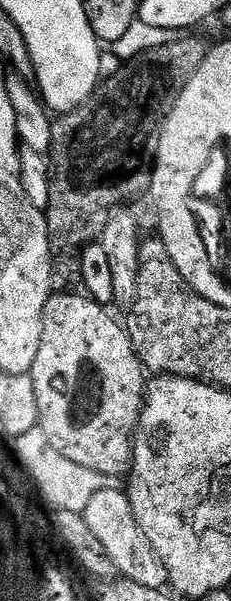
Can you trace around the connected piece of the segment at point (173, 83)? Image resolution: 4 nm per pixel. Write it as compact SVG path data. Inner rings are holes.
M180 35L176 42L156 47L128 60L120 69L95 88L83 104L71 112L56 116L51 123L49 203L45 210L49 231L49 255L51 256L51 287L55 293L66 293L80 284L83 275L83 250L104 231L112 210L150 194L152 164L159 146L160 131L169 111L175 106L185 83L195 74L206 59L209 47L199 37Z

